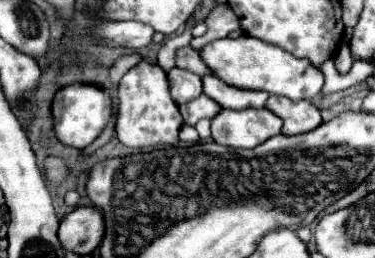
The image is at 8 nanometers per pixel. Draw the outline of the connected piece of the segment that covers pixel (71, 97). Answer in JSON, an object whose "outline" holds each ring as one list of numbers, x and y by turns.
{"outline":[[73,83,55,93,51,113,55,117,57,139,69,147,83,149,91,145,109,123,113,113,113,99,105,87,97,87,89,83]]}

